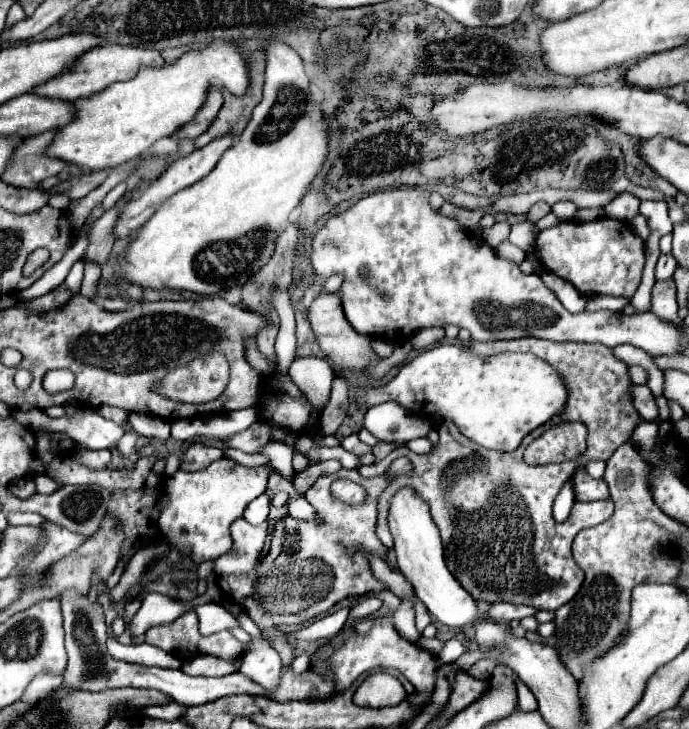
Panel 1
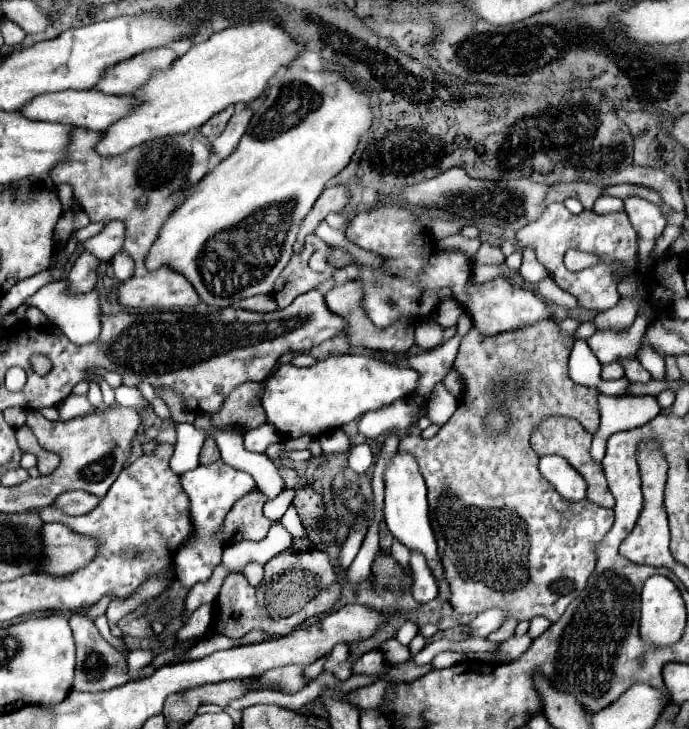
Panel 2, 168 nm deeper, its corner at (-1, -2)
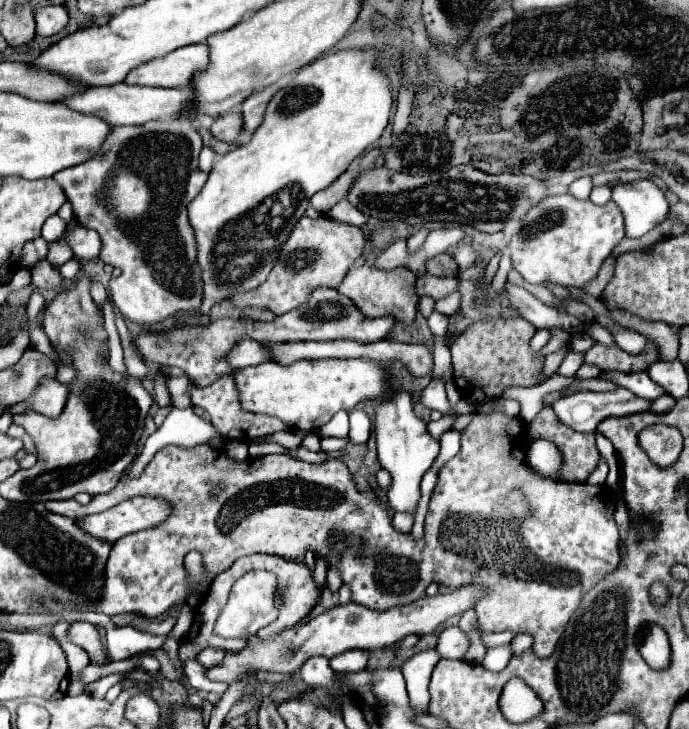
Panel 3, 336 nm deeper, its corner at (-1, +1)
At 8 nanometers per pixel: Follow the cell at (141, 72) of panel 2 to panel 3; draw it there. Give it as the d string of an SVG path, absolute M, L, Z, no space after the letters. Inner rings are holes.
M188 45L188 49L176 49L164 57L146 61L132 69L124 83L150 85L150 87L188 87L196 71L208 65L206 45Z

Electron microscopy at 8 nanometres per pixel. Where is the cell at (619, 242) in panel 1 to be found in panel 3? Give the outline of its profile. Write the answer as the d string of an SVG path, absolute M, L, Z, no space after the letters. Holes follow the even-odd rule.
M554 195L540 201L540 205L532 207L530 213L524 217L524 227L518 235L510 241L510 255L514 269L528 281L528 283L560 283L560 285L574 285L586 287L598 273L602 261L614 251L614 247L626 237L624 233L624 215L616 203L606 203L602 207L594 205L592 201L578 201L566 195Z

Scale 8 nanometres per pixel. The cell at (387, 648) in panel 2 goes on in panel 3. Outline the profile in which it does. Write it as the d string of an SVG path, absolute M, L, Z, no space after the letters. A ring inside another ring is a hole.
M348 649L340 655L336 655L329 659L329 665L338 673L338 675L346 675L346 673L356 673L356 671L362 671L366 669L366 663L368 663L368 651L364 649Z

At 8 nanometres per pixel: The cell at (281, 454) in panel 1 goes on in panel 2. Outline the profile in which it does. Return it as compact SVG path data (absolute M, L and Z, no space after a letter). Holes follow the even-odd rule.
M290 504L286 513L281 518L280 523L290 532L294 537L305 536L305 530L300 522L299 516L293 504Z

